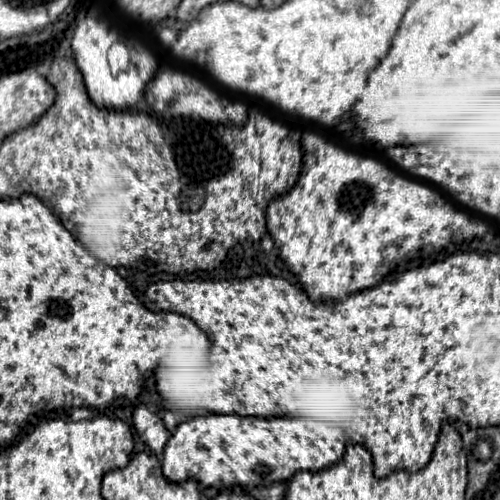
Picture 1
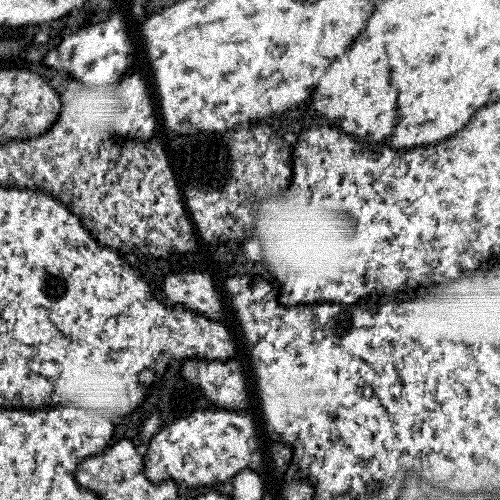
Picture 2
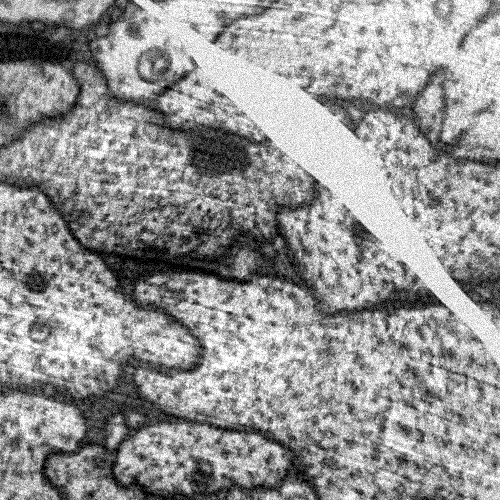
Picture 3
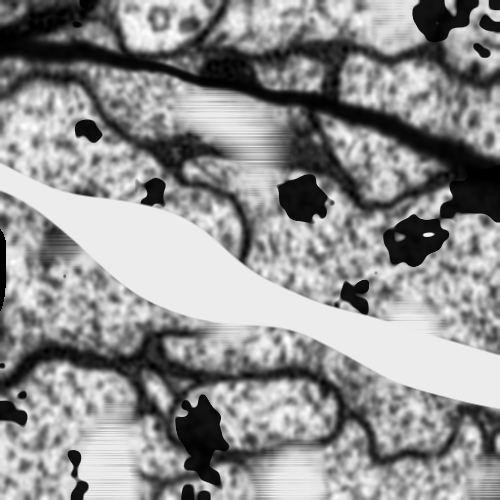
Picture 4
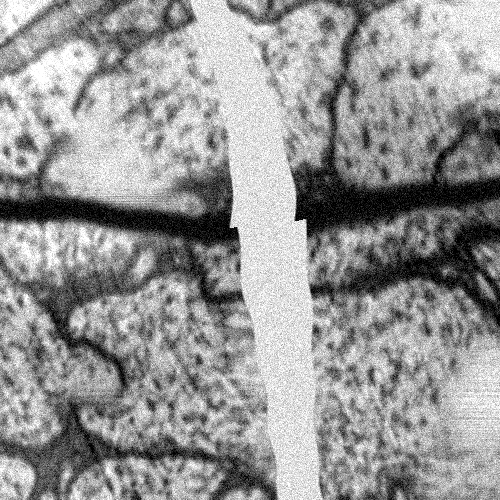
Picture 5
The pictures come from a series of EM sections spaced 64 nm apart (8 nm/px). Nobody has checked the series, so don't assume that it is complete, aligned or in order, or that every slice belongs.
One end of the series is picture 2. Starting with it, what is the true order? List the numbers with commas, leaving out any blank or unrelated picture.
2, 5, 3, 1, 4

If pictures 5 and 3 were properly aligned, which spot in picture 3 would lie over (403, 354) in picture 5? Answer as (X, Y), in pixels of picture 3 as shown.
(433, 378)

